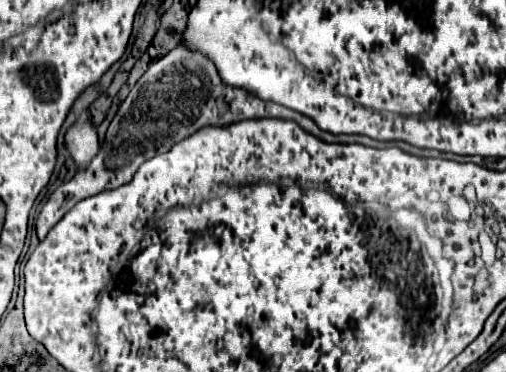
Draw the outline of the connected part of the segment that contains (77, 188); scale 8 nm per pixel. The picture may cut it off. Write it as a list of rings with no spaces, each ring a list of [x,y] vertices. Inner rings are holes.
[[[179,45],[163,59],[151,63],[145,75],[135,83],[127,99],[121,103],[117,115],[113,117],[105,141],[97,157],[89,163],[89,167],[85,171],[79,171],[71,181],[63,183],[51,193],[37,217],[37,237],[45,239],[49,229],[79,201],[97,195],[105,189],[115,189],[129,183],[141,163],[159,153],[167,153],[175,143],[191,137],[195,131],[203,127],[227,127],[243,119],[265,117],[295,121],[301,129],[327,143],[361,143],[365,147],[383,147],[381,141],[373,141],[365,135],[331,135],[327,131],[319,131],[319,127],[315,127],[311,119],[299,115],[297,111],[279,107],[277,103],[267,103],[245,89],[225,85],[211,59],[207,59],[195,49],[189,49],[187,45]]]

